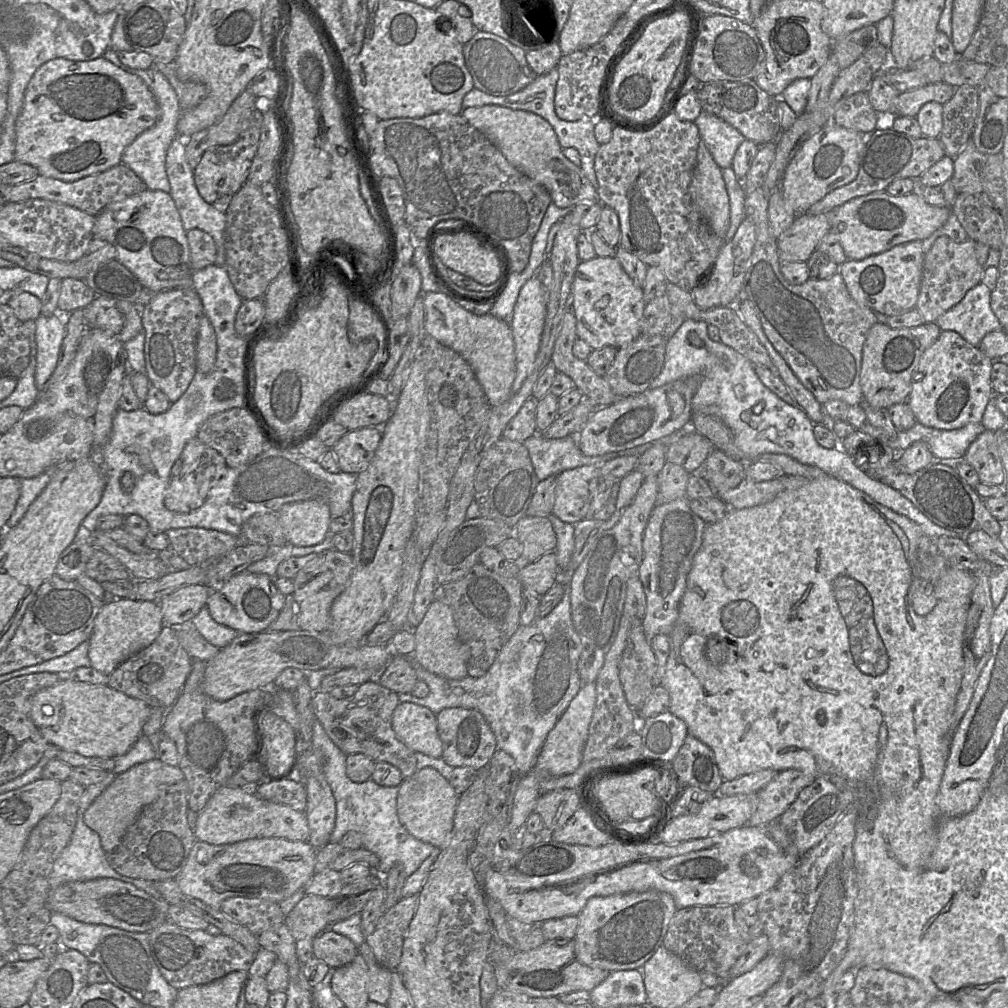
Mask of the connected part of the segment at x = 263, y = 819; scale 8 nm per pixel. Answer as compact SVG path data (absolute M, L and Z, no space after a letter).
M224 785L218 788L197 813L194 835L197 841L212 845L232 844L253 838L284 838L308 841L309 826L305 812L258 797L251 788Z

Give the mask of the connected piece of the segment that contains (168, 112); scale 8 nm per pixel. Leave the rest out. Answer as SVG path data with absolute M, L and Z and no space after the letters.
M127 66L127 70L131 74L139 76L152 92L159 106L159 117L151 128L137 136L125 148L122 154L121 164L129 167L145 183L148 189L170 193L170 182L166 173L166 155L172 141L178 135L176 126L180 117L180 104L175 90L166 77L155 67L151 68L136 70L130 69Z

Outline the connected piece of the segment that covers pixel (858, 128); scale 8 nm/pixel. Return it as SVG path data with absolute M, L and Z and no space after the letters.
M858 92L841 103L832 122L856 132L873 133L876 130L877 112L873 109L867 92Z

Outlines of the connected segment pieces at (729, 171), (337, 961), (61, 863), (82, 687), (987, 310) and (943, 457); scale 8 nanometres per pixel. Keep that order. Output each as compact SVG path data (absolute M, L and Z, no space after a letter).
M732 167L722 169L722 177L725 182L730 204L730 225L724 243L732 240L739 225L745 218L745 198L742 189L742 181L739 180Z
M326 929L313 939L313 954L330 968L349 964L358 954L358 947L346 936Z
M113 771L108 772L107 777L103 781L85 788L85 791L80 800L80 805L77 812L76 826L71 840L55 861L53 869L50 873L50 889L54 889L62 883L69 881L89 881L97 878L113 878L125 883L132 884L153 896L154 898L161 899L161 894L155 888L153 881L131 878L117 873L108 863L106 858L107 853L102 848L100 836L84 823L83 818L85 811L94 802L94 800L113 782L115 776L116 775Z
M75 678L39 691L32 699L30 718L42 737L67 752L85 757L117 758L124 755L143 734L151 707L107 685Z
M981 282L935 322L941 331L954 331L975 347L986 334L1002 329L991 309L991 291Z
M916 422L909 430L897 433L894 448L900 452L914 442L922 441L928 445L935 461L954 464L962 461L971 443L984 431L982 423L970 423L955 430L940 430Z

